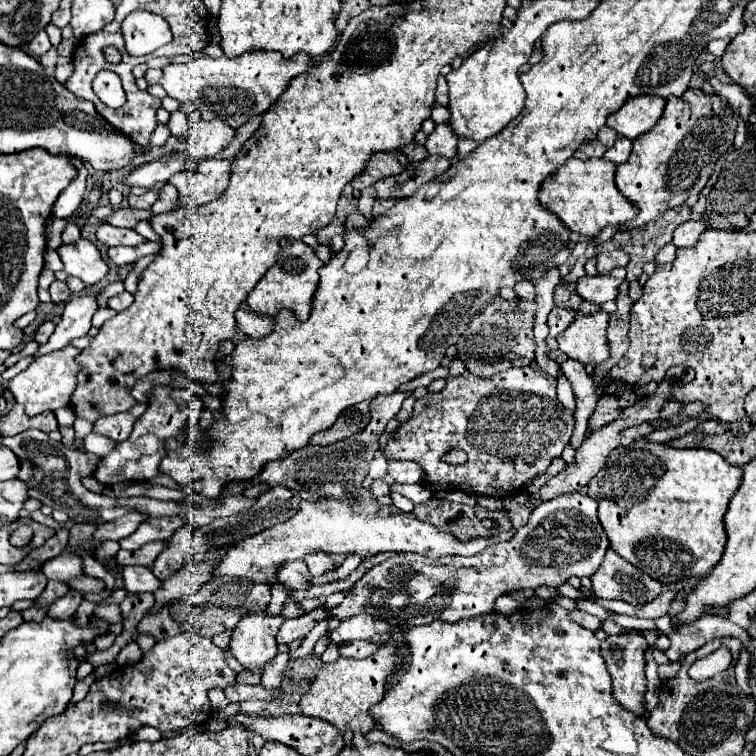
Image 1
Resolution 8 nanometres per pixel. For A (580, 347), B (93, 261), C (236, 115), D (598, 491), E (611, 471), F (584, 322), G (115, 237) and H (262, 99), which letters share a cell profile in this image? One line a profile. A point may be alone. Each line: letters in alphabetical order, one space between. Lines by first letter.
A F
B
C H
D E
G

